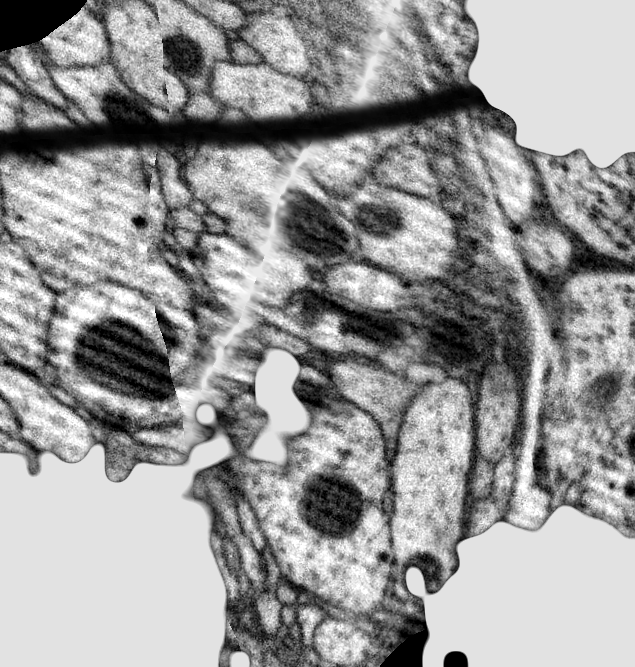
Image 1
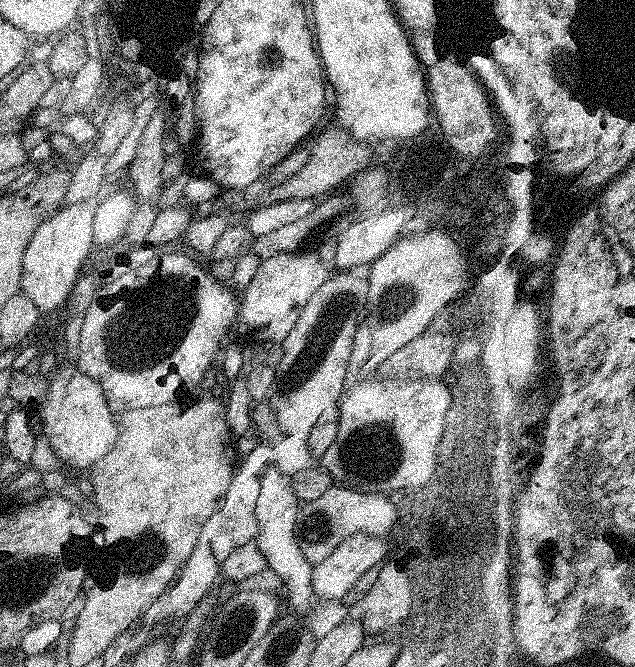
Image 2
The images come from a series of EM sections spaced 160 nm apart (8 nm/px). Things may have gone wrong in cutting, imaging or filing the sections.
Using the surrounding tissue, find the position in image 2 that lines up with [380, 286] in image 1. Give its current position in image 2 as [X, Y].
[388, 243]

